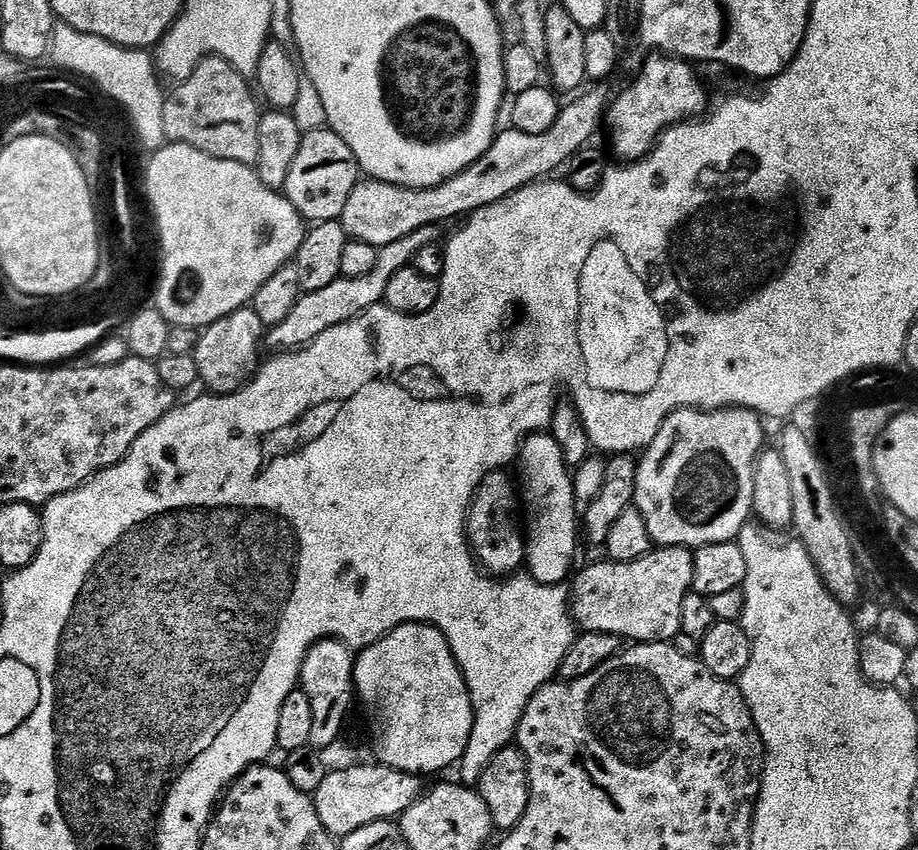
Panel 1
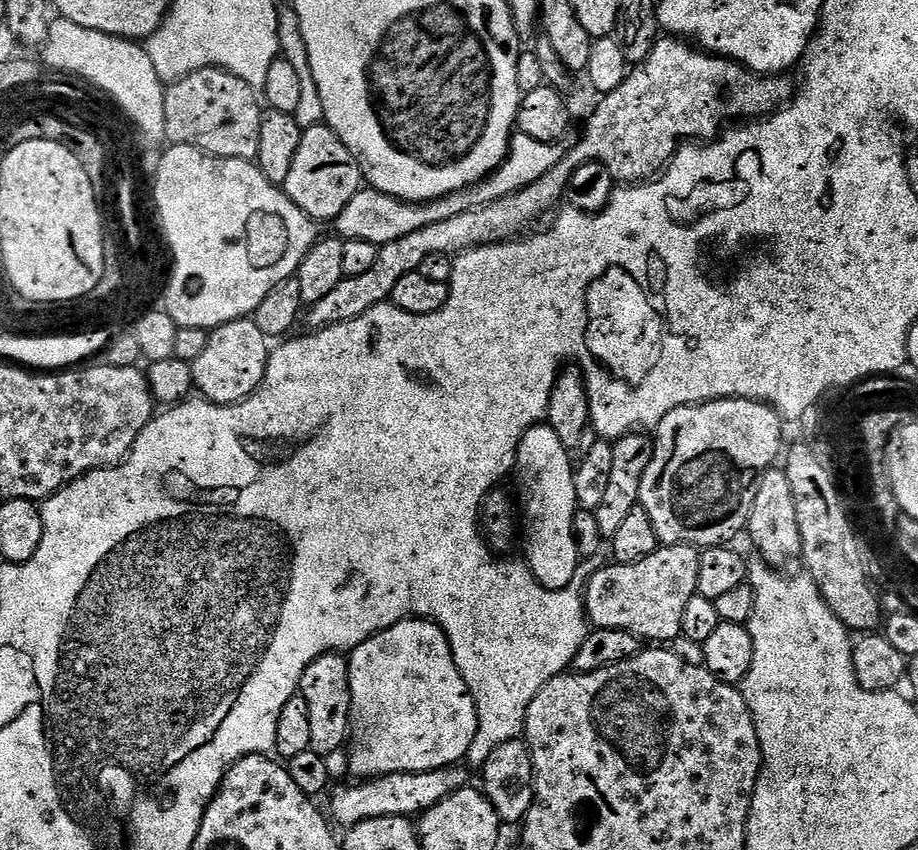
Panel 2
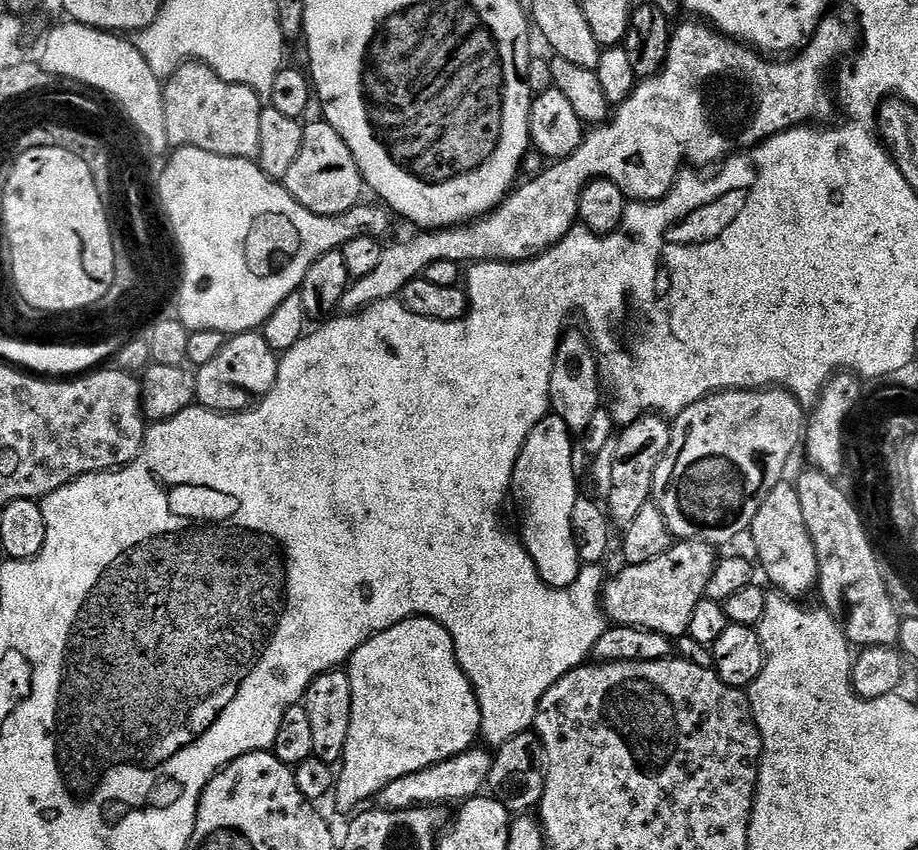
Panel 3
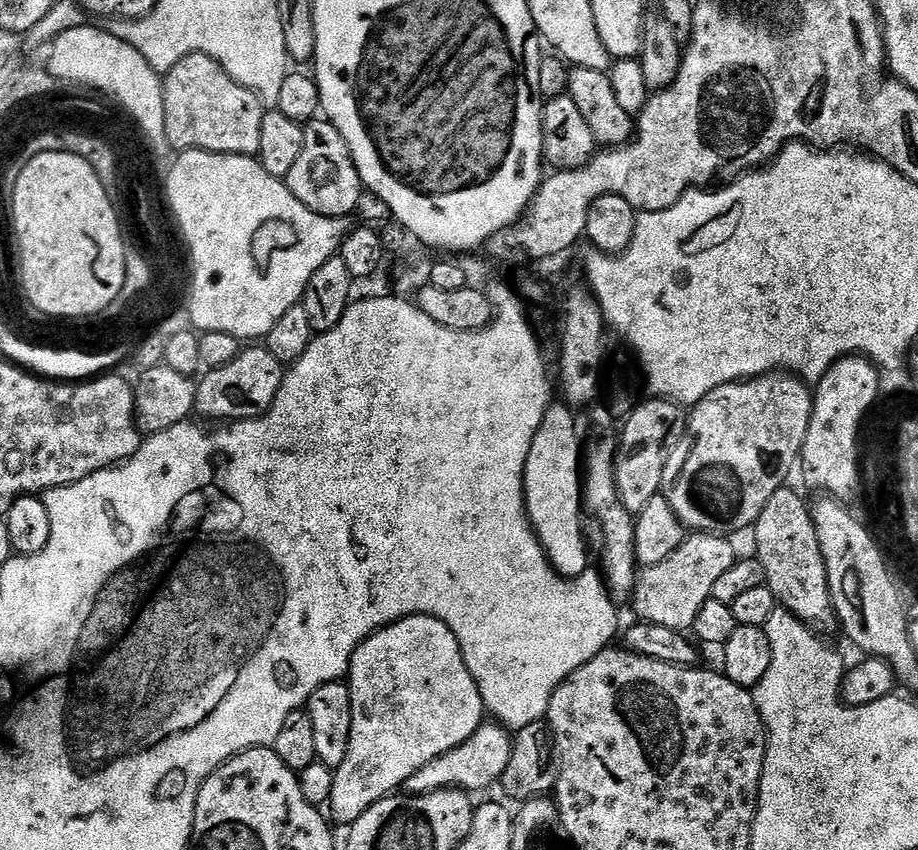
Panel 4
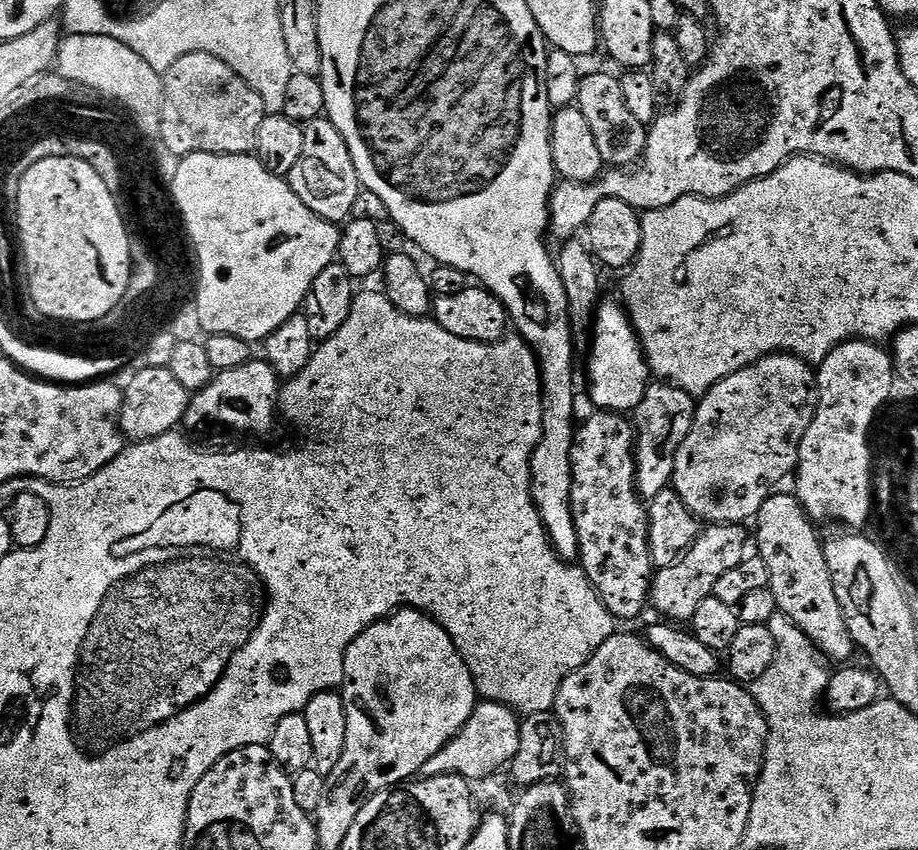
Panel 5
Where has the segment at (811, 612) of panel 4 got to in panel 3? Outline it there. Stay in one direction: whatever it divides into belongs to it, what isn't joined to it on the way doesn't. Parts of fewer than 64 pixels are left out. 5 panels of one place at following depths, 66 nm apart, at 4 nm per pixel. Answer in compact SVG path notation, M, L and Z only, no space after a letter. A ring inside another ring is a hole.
M781 482L764 493L764 501L754 514L751 536L752 544L756 547L755 559L759 571L761 568L768 575L777 593L804 598L811 588L813 591L817 587L820 578L818 556L810 538L810 530L806 530L806 518L802 518L802 502L798 502L795 483Z

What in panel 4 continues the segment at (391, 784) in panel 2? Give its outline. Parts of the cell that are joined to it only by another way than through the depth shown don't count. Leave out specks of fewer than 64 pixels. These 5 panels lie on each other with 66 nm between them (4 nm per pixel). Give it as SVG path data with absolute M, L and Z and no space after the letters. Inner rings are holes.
M485 722L454 750L434 758L434 762L426 762L418 774L410 774L406 785L411 795L430 794L443 788L463 788L469 794L477 794L483 788L499 785L500 778L506 770L506 762L510 760L514 736L509 729L495 722Z

